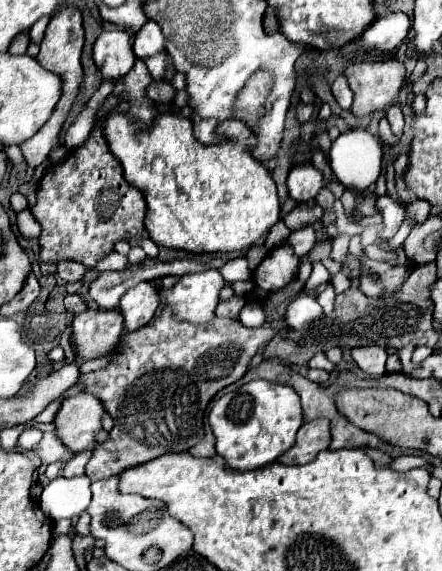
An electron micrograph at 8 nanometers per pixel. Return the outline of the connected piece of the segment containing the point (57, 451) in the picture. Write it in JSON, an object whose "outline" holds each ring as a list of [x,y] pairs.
{"outline":[[[44,433],[40,443],[34,447],[34,453],[40,457],[42,463],[54,463],[70,455],[70,449],[60,441],[56,433]]]}

